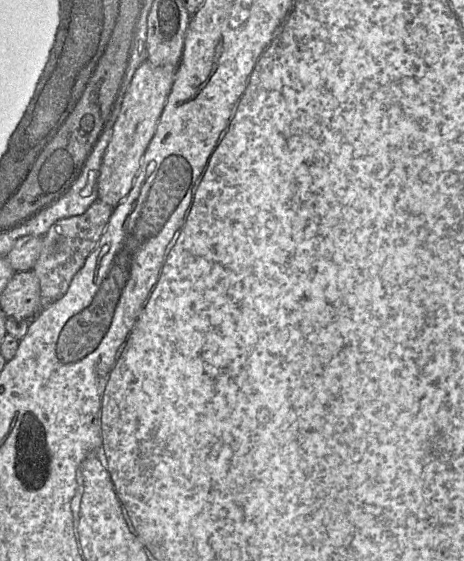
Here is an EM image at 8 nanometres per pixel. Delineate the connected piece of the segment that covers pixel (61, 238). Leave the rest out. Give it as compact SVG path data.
M97 200L85 213L55 222L42 237L40 255L32 268L41 289L41 309L58 301L67 292L75 274L97 247L114 208Z

